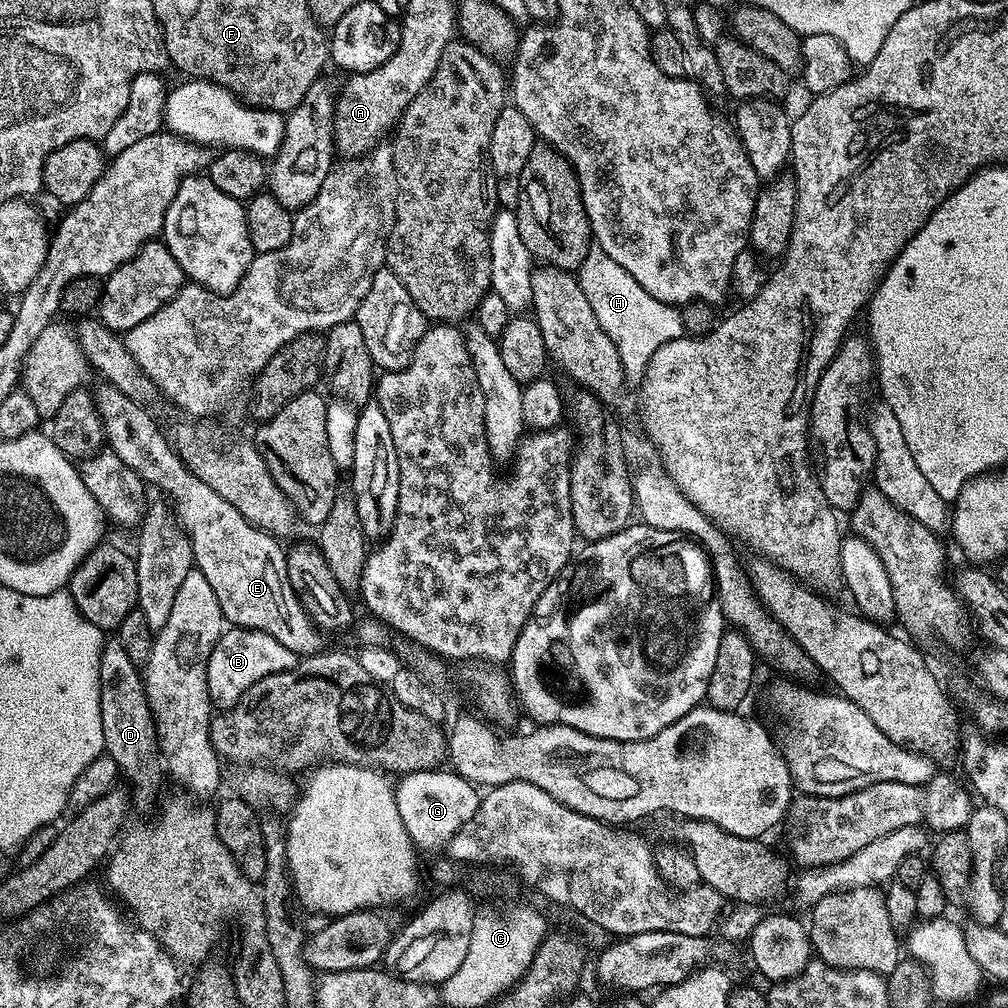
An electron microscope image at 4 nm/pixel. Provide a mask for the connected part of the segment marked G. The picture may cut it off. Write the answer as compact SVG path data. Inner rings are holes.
M455 770L444 771L409 772L399 777L400 785L397 783L394 788L398 814L402 814L402 822L413 844L420 850L441 849L449 837L474 818L474 810L480 805L481 793L477 785L462 778Z

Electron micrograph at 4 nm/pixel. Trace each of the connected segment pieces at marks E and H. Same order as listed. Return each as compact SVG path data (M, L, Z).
M104 382L100 389L95 389L94 399L96 402L96 413L100 416L100 424L104 428L104 439L107 447L130 470L134 470L144 481L145 485L161 488L165 492L163 495L174 505L177 520L180 521L185 532L188 533L192 543L192 558L195 567L206 574L206 582L210 582L210 587L218 598L218 606L222 606L222 614L229 625L237 628L253 628L262 630L270 634L270 638L278 638L286 650L294 650L298 658L314 656L321 651L320 644L321 629L315 620L309 616L307 610L301 606L300 599L294 594L294 590L288 581L288 571L286 562L288 561L285 549L280 549L281 541L273 533L264 532L256 528L222 494L214 494L206 482L202 482L198 477L180 461L180 453L160 433L160 428L156 425L154 417L148 413L149 409L143 404L134 402L122 394L114 385Z
M593 247L580 263L578 279L582 294L586 294L586 302L590 302L590 310L594 310L594 318L598 318L610 342L614 342L624 368L624 384L639 385L654 350L685 335L680 308L658 302L658 298L646 294L646 290L642 290L642 286L638 286L638 282L634 282L634 278L630 278L630 274L626 274L626 270L622 270L622 266L601 248Z

